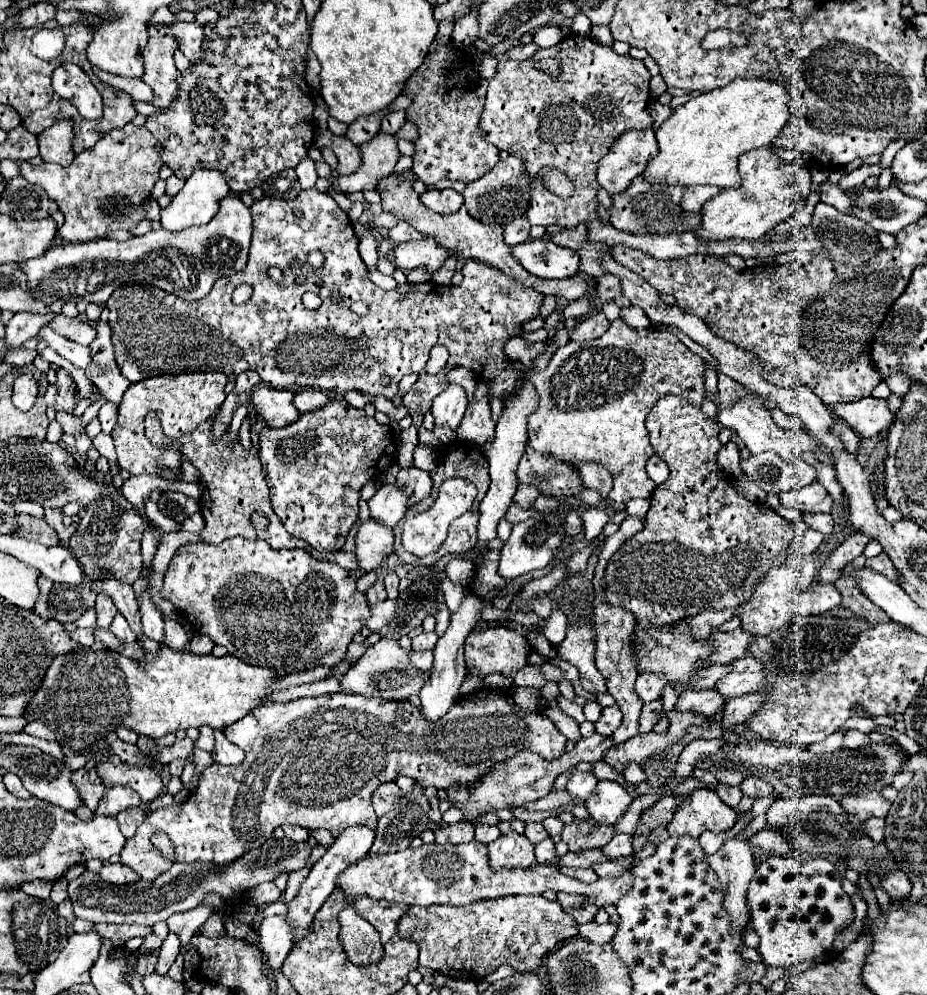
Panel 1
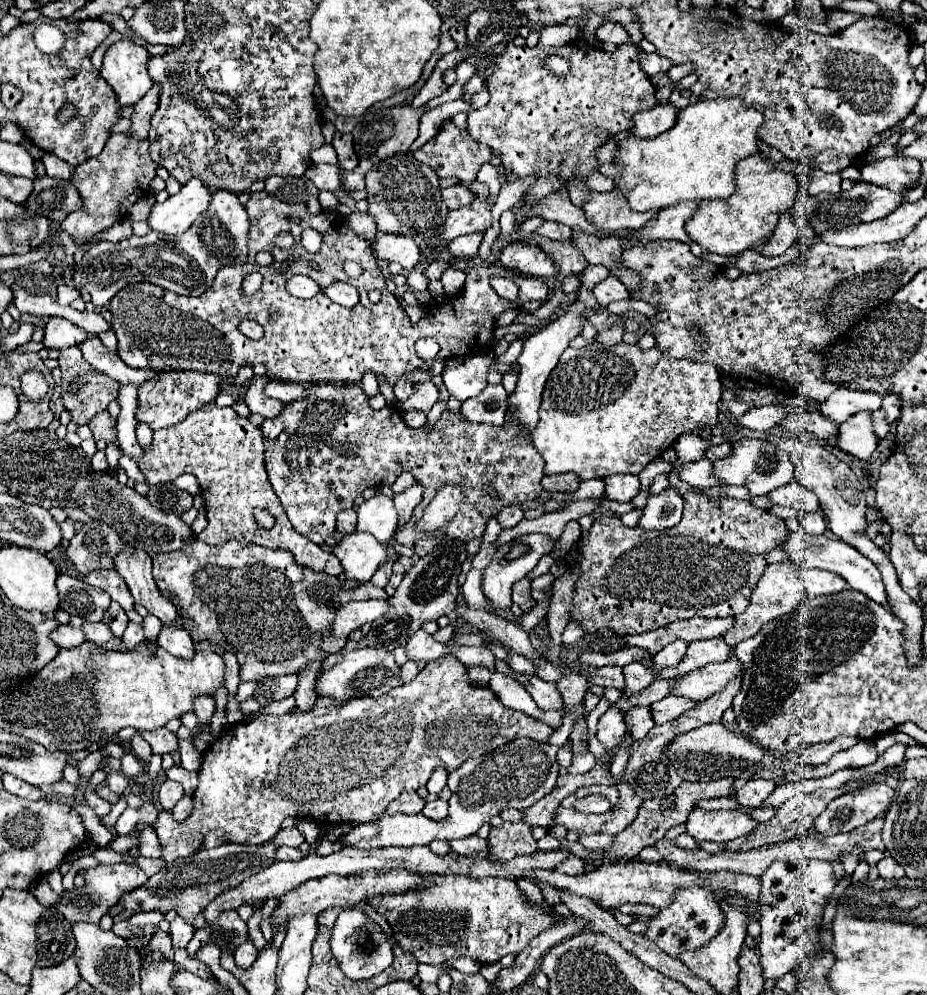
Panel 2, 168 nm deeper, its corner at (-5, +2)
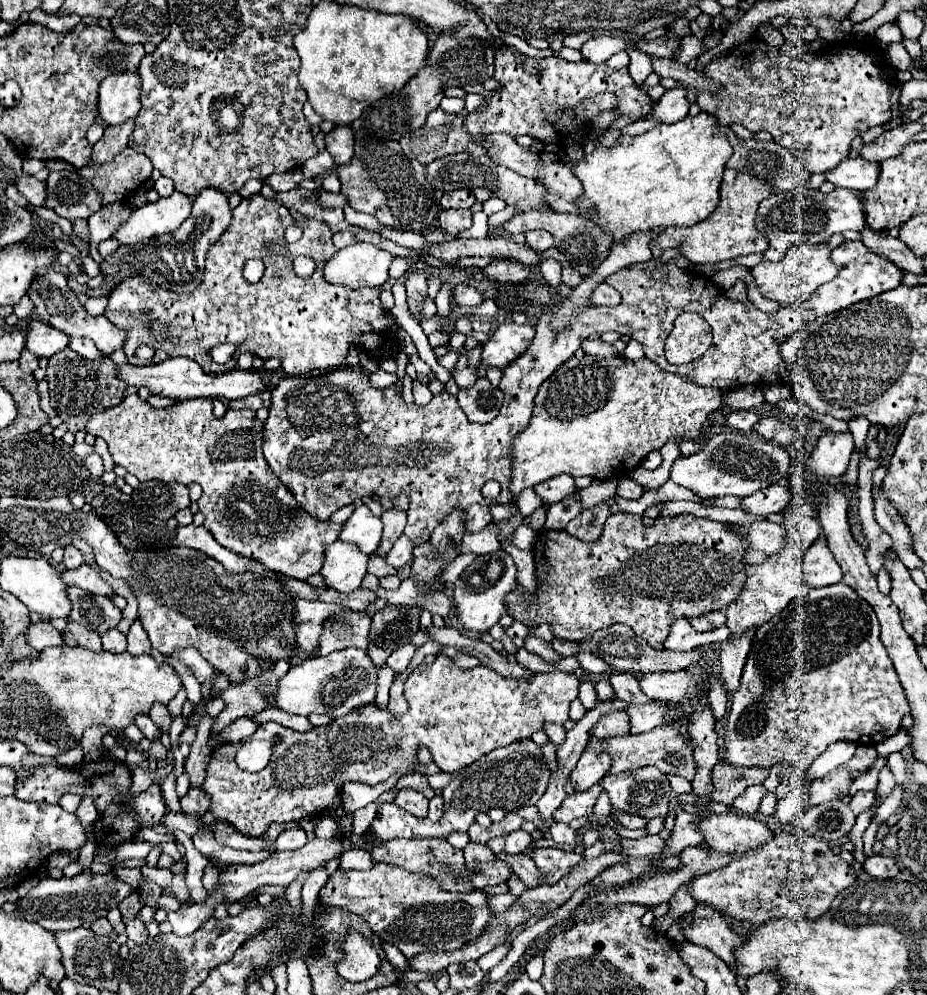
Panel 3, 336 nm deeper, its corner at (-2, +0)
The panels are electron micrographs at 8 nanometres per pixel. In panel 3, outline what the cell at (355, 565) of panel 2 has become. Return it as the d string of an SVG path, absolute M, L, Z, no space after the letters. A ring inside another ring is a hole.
M335 540L325 548L321 576L331 588L349 594L361 586L367 574L367 560L369 556L355 548L355 544Z

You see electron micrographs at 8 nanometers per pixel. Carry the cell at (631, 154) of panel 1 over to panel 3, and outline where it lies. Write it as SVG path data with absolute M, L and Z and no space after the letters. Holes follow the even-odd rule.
M673 88L667 90L659 102L655 102L651 114L647 116L649 120L663 122L663 124L675 124L683 120L689 114L689 102L685 98L687 90L685 88Z

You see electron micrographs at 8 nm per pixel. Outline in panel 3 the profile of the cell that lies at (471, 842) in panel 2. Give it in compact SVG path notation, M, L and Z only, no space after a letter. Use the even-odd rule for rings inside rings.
M467 844L467 848L463 850L465 852L465 864L469 868L477 866L479 862L493 862L495 860L495 854L489 850L489 846L481 846L481 844Z

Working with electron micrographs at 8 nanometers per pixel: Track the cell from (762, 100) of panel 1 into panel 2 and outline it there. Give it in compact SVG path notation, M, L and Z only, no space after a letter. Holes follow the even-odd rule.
M716 98L700 100L680 110L678 122L674 128L658 134L656 138L624 138L618 142L618 152L612 158L612 164L620 166L620 176L614 180L614 188L624 194L630 208L636 212L662 210L676 206L680 202L702 202L702 200L726 200L734 192L734 166L738 160L758 152L756 130L764 122L762 114L746 108L742 100Z

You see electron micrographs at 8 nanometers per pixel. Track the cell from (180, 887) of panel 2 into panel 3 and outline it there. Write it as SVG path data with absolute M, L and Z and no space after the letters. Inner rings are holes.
M185 872L183 874L173 874L173 880L171 880L169 886L163 888L163 894L175 896L183 904L191 904L191 892L189 892L189 888L185 884Z

